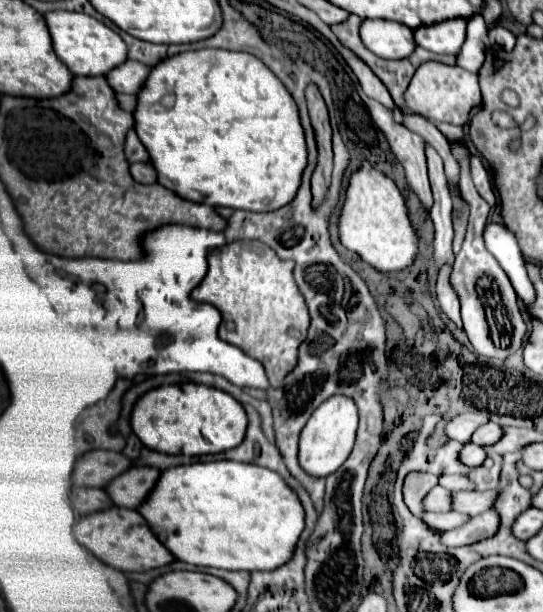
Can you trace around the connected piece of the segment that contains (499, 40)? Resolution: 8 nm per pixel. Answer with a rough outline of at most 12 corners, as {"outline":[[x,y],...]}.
{"outline":[[504,26],[490,28],[494,48],[512,50],[516,36]]}

